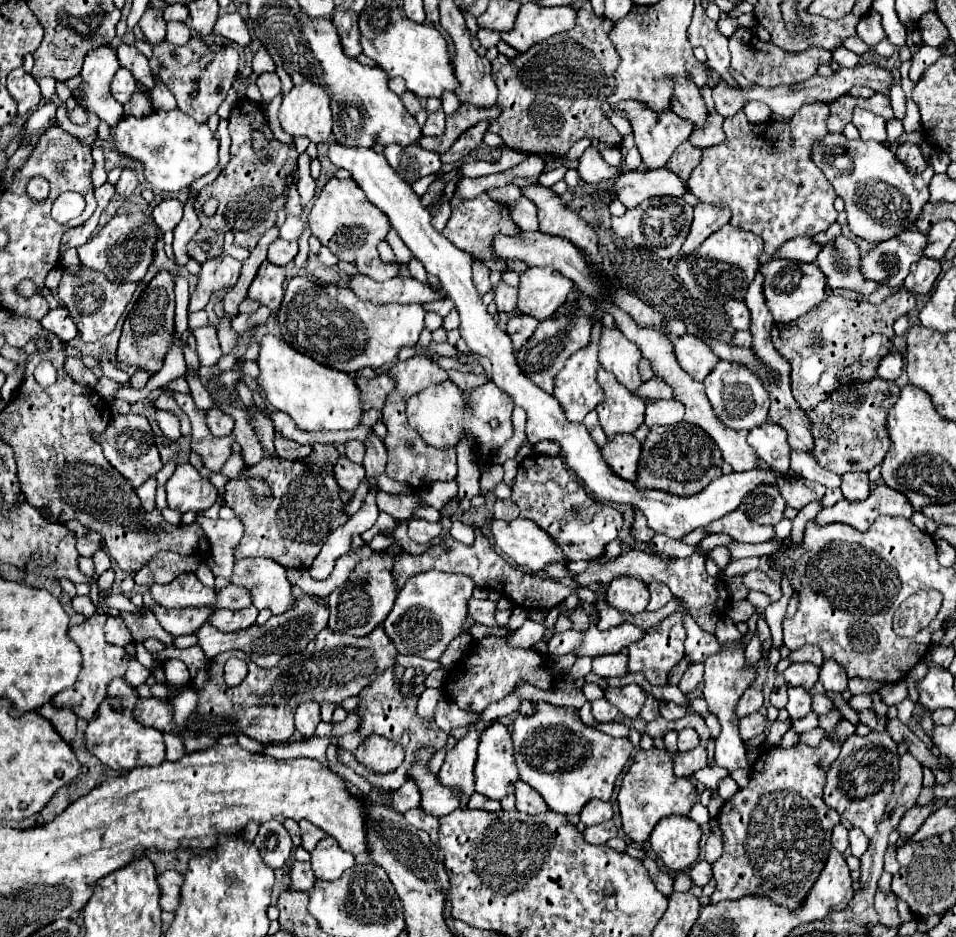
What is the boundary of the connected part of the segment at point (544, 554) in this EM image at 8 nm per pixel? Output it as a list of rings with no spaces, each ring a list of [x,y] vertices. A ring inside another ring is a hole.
[[[524,518],[512,522],[492,520],[490,528],[496,546],[528,572],[542,572],[552,562],[560,562],[562,566],[570,564],[562,550],[558,550],[558,542],[554,542],[554,538],[550,538],[550,534],[546,534],[536,522]]]

